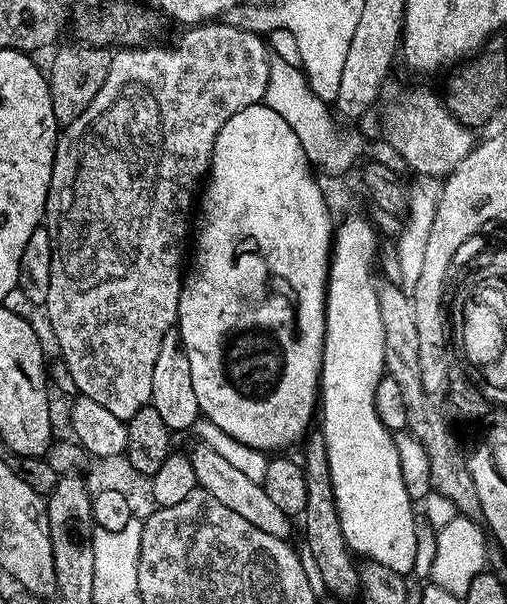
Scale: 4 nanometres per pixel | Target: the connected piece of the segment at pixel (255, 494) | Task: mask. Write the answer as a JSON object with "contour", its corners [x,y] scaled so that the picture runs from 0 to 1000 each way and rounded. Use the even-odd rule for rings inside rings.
{"contour":[[[393,735],[387,740],[377,752],[375,763],[385,776],[391,803],[406,816],[436,828],[452,841],[460,841],[460,848],[483,854],[483,861],[491,861],[507,874],[548,891],[572,892],[576,859],[531,825],[521,806],[509,796],[503,800],[487,786],[493,783],[485,776],[452,768],[452,762],[444,762],[444,755],[436,755],[412,735]]]}

